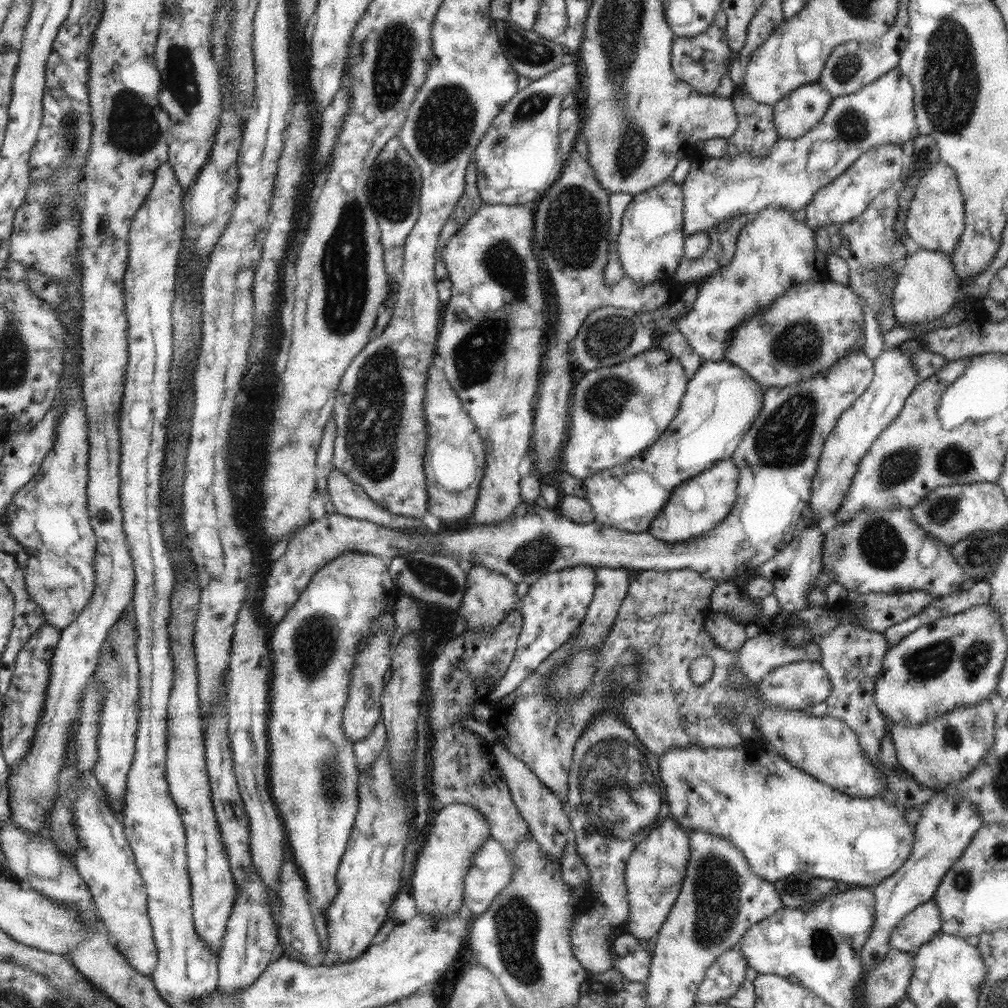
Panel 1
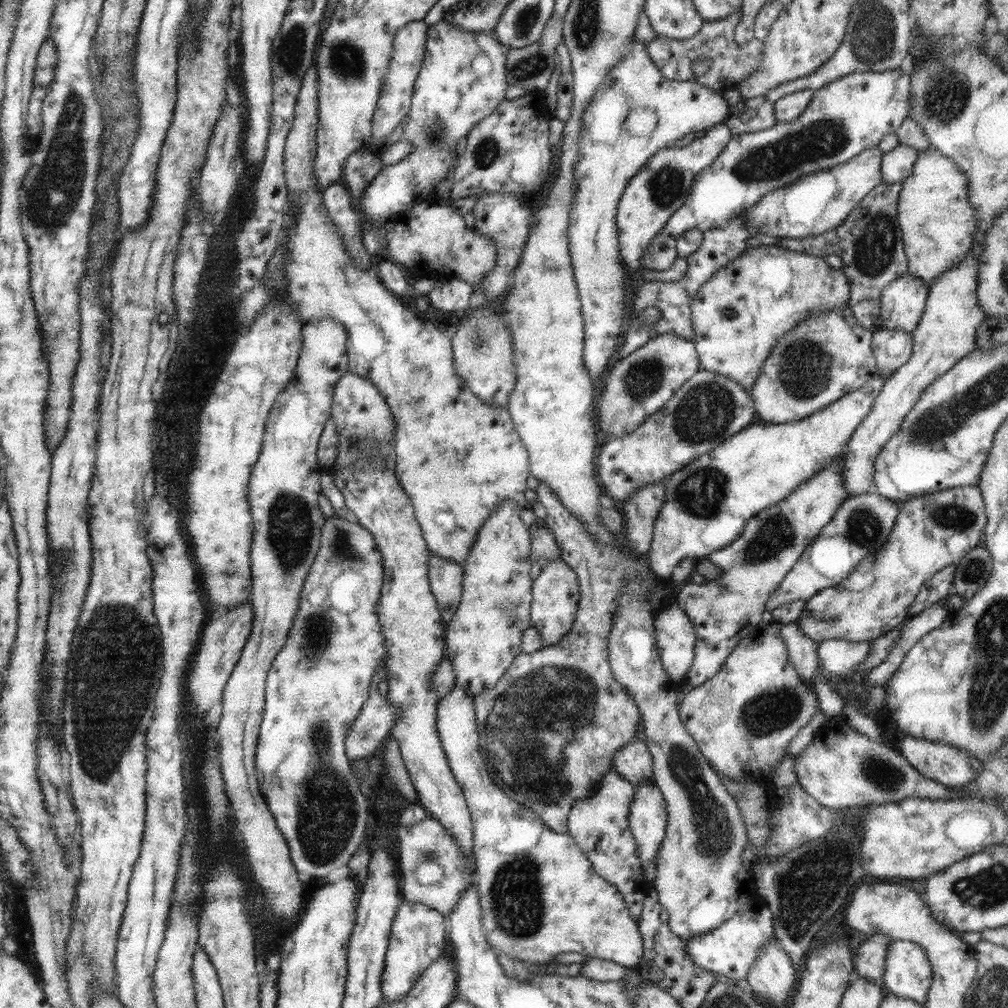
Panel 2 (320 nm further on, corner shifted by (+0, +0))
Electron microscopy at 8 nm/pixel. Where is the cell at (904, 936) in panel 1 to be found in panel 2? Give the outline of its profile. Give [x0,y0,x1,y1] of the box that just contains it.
[853,934,894,984]

